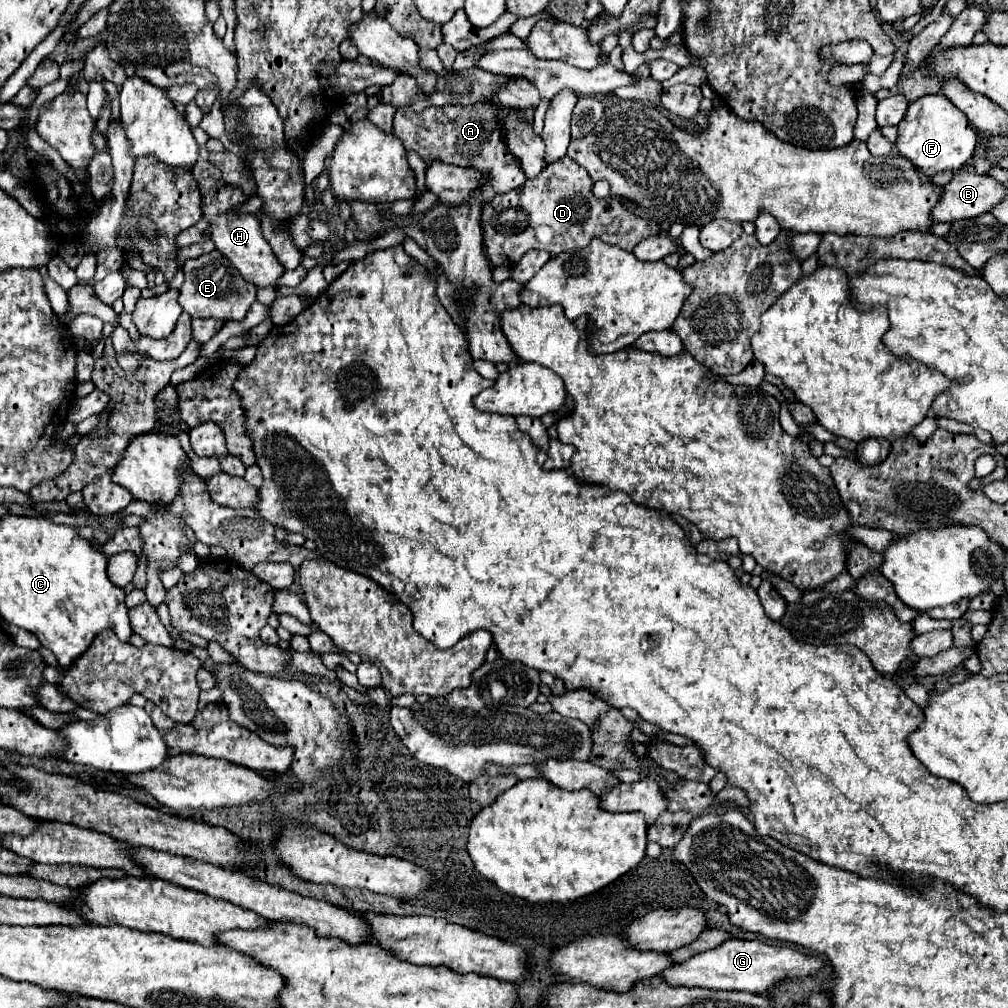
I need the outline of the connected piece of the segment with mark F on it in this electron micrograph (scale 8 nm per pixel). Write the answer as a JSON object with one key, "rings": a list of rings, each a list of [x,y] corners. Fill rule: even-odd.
{"rings":[[[939,93],[923,95],[921,99],[909,103],[907,115],[897,127],[899,153],[911,159],[911,163],[915,163],[915,167],[919,167],[925,173],[935,173],[941,169],[957,171],[971,159],[977,147],[977,131],[973,129],[967,115],[963,115],[963,111],[959,111],[945,95]]]}

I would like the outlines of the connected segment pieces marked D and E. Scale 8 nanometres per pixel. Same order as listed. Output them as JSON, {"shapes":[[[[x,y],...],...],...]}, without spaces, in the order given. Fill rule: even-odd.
{"shapes":[[[[569,157],[547,165],[535,179],[527,179],[525,185],[509,193],[495,195],[493,203],[483,207],[481,225],[493,267],[511,267],[529,249],[545,249],[551,255],[565,249],[579,249],[593,237],[619,245],[625,251],[633,251],[639,241],[661,233],[661,227],[651,217],[639,215],[627,203],[613,197],[597,199],[593,195],[593,179]]],[[[217,249],[211,253],[205,253],[197,259],[187,259],[183,265],[183,273],[185,273],[185,283],[179,289],[181,291],[179,305],[191,317],[203,317],[203,319],[213,317],[213,319],[221,319],[221,321],[231,321],[231,319],[243,321],[247,309],[257,299],[255,285],[247,283],[239,275],[239,271]]]]}

